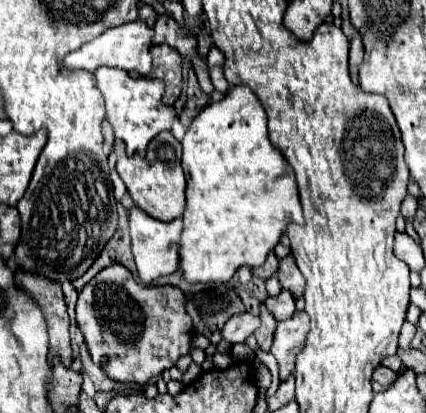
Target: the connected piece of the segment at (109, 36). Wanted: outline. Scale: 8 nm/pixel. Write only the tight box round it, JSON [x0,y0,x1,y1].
[65,20,153,74]

